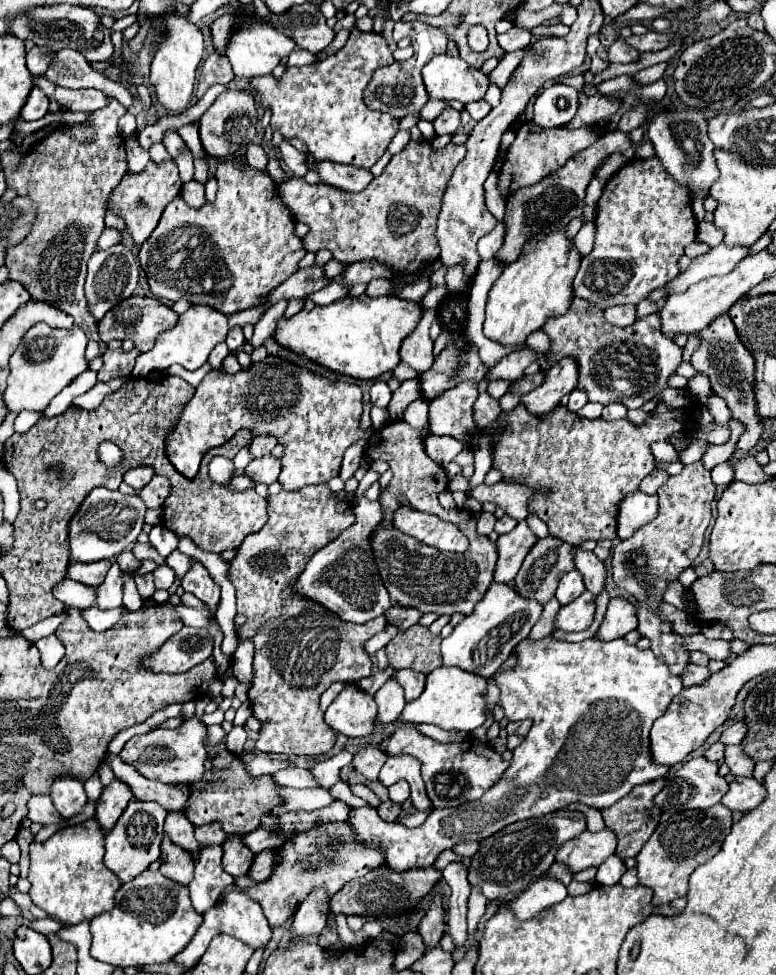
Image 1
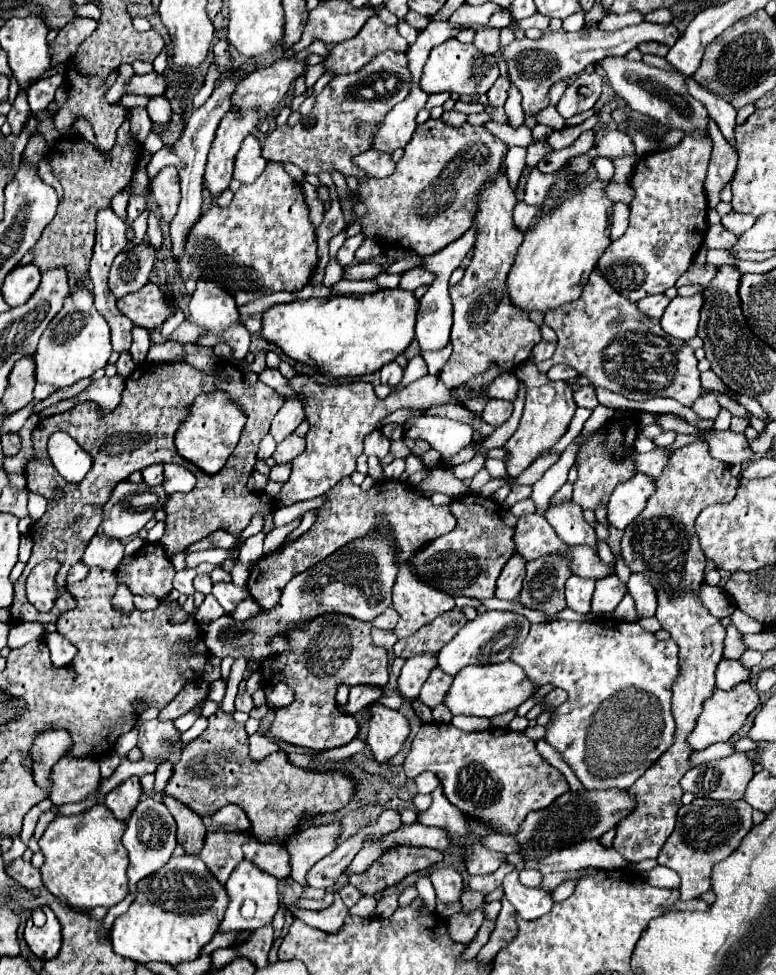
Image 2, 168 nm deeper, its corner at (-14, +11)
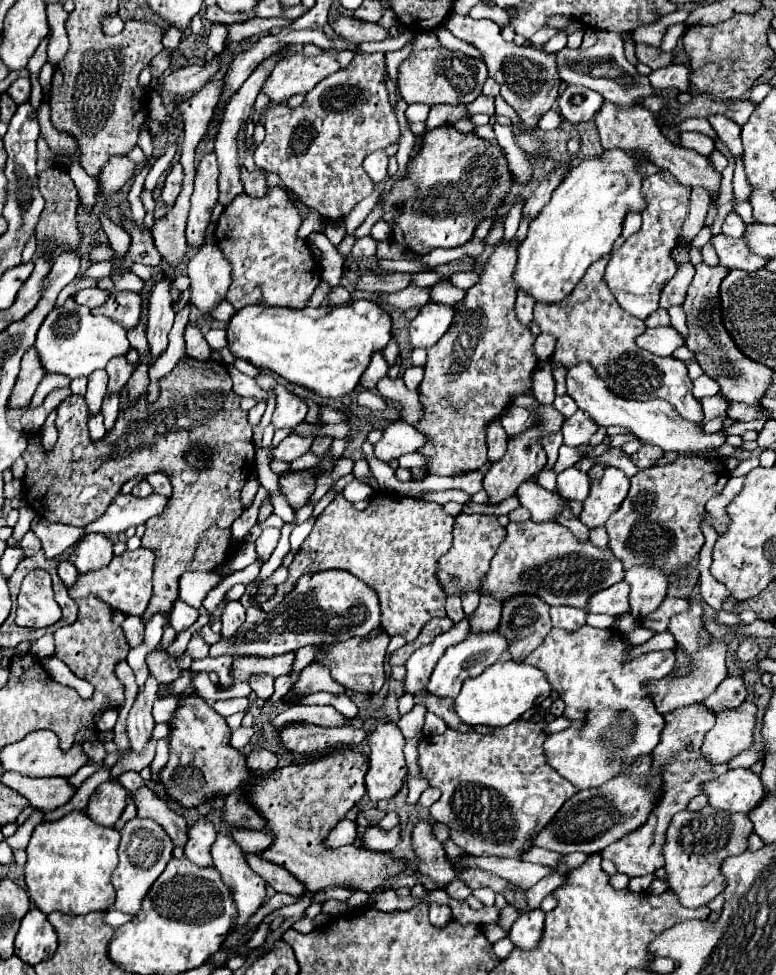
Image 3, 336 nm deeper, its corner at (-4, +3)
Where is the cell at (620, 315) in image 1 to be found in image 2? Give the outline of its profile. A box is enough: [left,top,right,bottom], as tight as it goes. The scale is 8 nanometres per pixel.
[638,295,670,319]

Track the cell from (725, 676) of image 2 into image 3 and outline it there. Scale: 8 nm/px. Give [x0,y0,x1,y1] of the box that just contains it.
[704,677,746,711]

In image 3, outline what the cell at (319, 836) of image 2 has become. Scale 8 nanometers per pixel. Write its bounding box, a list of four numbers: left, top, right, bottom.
[324,819,356,849]

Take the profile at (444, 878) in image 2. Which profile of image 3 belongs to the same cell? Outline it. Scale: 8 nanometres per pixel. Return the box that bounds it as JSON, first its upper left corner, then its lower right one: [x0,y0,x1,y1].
[412,821,456,887]

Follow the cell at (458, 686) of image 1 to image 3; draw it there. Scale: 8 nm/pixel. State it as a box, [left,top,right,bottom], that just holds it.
[454,659,550,727]

